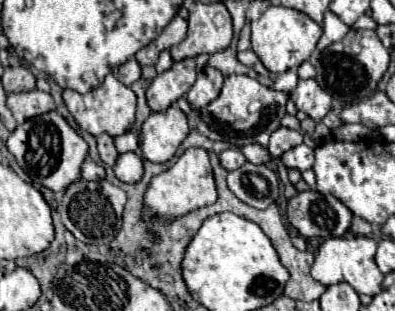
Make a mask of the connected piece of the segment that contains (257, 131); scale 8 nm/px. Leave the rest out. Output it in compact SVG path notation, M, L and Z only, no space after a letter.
M227 76L221 96L217 100L213 100L211 104L203 106L199 110L193 110L189 106L189 102L185 98L181 98L177 102L177 106L193 120L195 128L211 140L225 140L239 148L245 144L257 142L259 146L267 148L271 132L275 132L279 128L279 120L285 114L287 98L289 96L285 92L271 90L249 76Z

